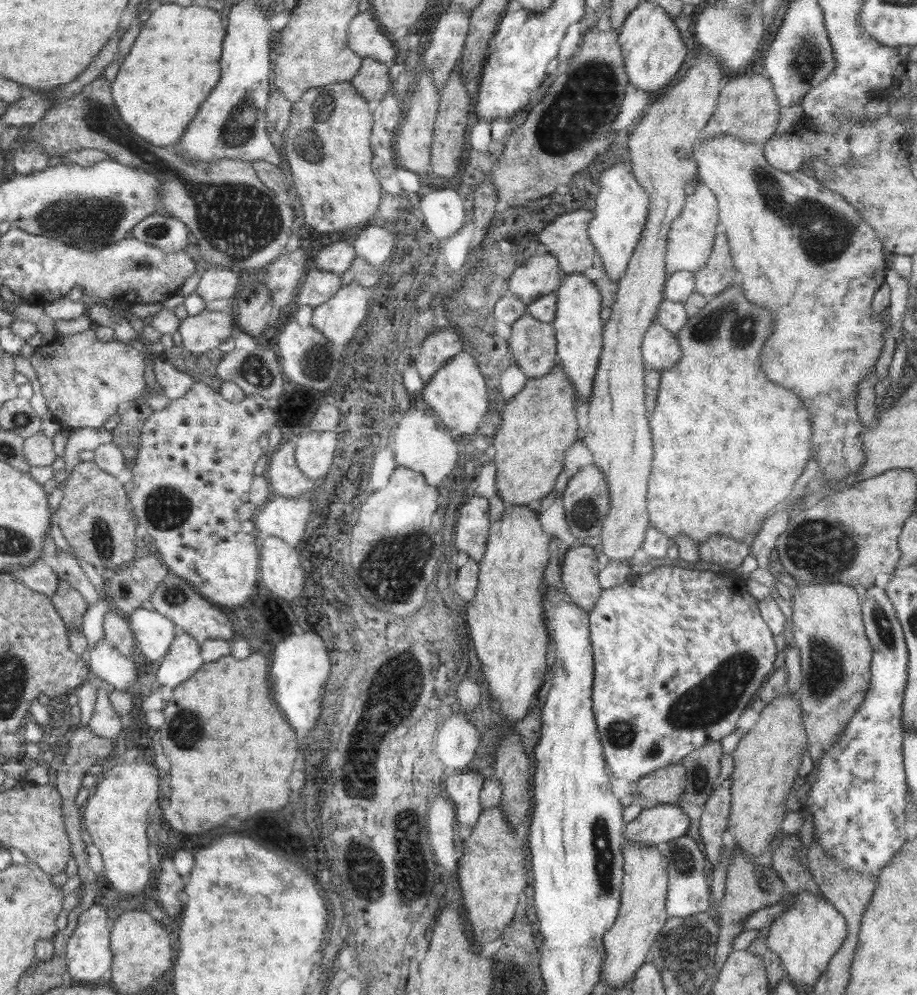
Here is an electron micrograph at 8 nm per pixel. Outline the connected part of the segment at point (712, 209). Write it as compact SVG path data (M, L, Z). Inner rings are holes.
M697 181L694 194L690 194L686 198L682 214L670 224L665 260L667 277L680 270L686 270L694 274L707 264L716 236L718 216L719 209L715 195L704 183Z

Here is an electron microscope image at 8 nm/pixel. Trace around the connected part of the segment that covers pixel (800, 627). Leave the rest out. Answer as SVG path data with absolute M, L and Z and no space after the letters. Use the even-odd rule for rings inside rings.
M832 582L817 585L803 585L798 583L792 590L790 606L792 619L790 626L793 628L789 634L793 642L800 649L802 661L802 685L794 697L802 710L802 720L807 738L807 750L813 766L819 764L822 755L838 743L842 732L847 727L850 718L862 707L862 701L870 685L870 663L873 648L865 633L865 626L861 611L861 591L847 584Z

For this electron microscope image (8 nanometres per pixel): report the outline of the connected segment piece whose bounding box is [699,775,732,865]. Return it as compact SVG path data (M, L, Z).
M732 775L717 783L711 796L705 802L702 820L700 820L700 834L704 842L705 858L715 865L721 857L723 847L722 834L727 831L728 818L731 810L731 782Z

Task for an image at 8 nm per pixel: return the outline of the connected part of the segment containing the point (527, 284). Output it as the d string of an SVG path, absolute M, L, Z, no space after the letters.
M544 251L542 256L534 256L514 270L510 278L510 294L518 296L528 306L537 298L554 292L566 275L556 258Z

